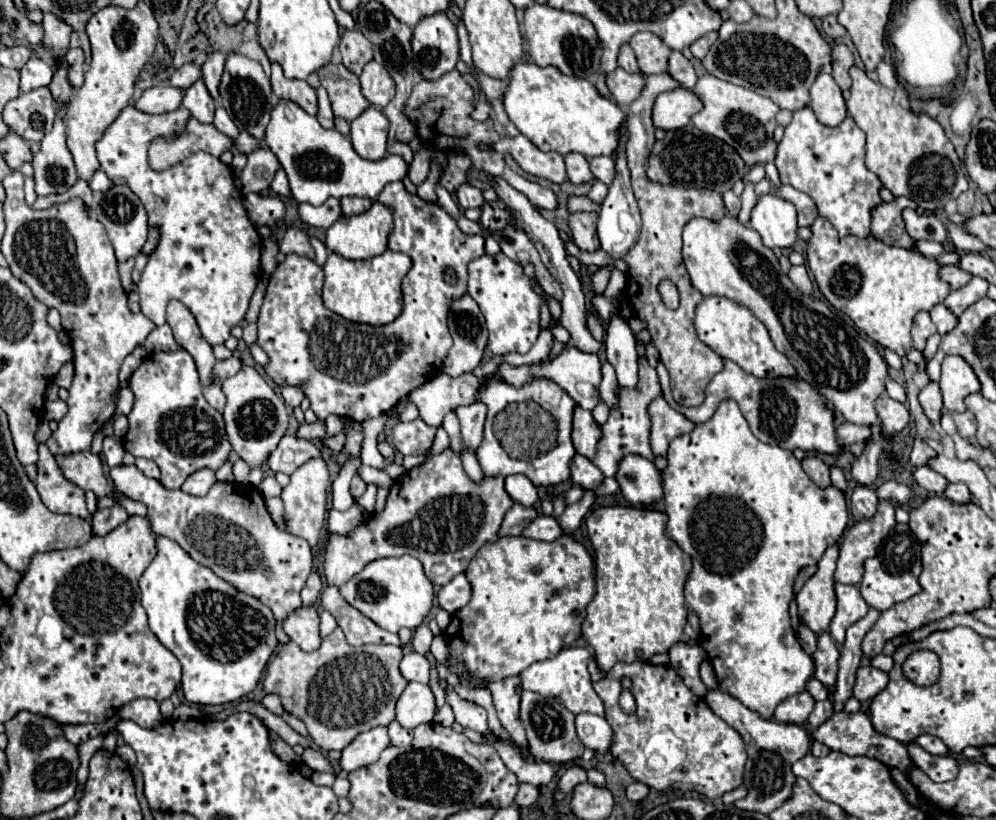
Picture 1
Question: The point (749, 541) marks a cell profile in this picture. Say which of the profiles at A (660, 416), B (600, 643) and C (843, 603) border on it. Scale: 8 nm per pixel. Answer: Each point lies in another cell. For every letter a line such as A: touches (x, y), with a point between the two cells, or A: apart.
A: touches (677, 436)
B: touches (684, 552)
C: apart

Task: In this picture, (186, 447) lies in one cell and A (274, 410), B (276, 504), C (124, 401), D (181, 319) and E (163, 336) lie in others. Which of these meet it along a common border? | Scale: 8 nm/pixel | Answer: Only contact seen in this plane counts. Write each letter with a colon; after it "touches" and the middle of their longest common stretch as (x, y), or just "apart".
A: touches (226, 431)
B: apart
C: touches (133, 399)
D: touches (194, 364)
E: touches (163, 352)

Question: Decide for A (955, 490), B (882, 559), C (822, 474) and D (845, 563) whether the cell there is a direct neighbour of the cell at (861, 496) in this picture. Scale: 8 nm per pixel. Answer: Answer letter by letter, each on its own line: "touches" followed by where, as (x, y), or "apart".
A: apart
B: apart
C: apart
D: touches (871, 516)

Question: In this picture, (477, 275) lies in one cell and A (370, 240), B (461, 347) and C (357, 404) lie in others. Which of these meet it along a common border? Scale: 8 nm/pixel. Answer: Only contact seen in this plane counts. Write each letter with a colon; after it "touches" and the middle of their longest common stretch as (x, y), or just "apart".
A: apart
B: touches (483, 317)
C: touches (467, 270)

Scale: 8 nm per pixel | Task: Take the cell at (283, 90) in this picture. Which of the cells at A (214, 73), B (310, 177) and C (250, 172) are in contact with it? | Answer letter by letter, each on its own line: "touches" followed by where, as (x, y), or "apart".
A: apart
B: touches (298, 106)
C: apart

